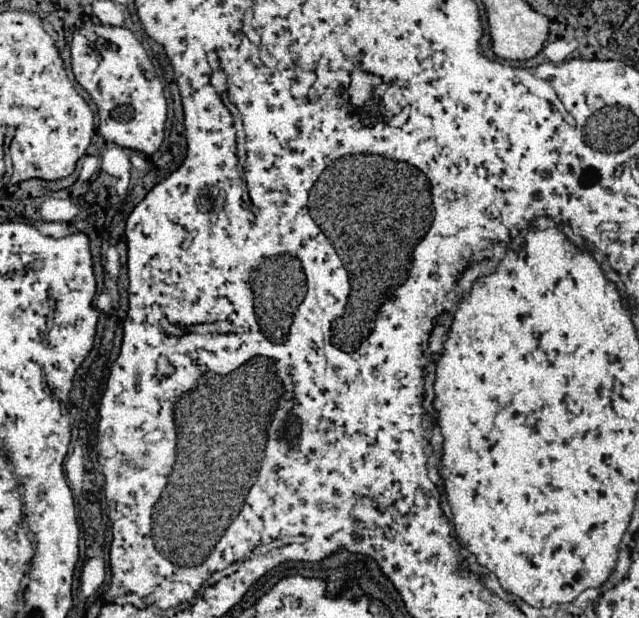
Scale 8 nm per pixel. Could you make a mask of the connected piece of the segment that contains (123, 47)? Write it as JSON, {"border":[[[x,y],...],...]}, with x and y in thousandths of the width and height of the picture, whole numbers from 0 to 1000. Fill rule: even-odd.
{"border":[[[141,42],[116,52],[113,71],[113,117],[119,133],[141,152],[153,172],[153,214],[191,239],[207,239],[225,249],[241,249],[257,227],[260,159],[241,107],[200,45]]]}

